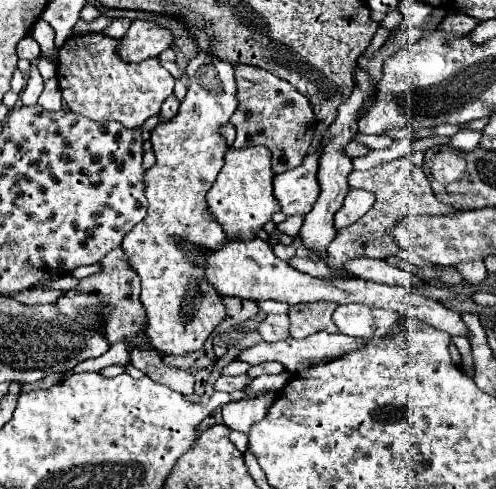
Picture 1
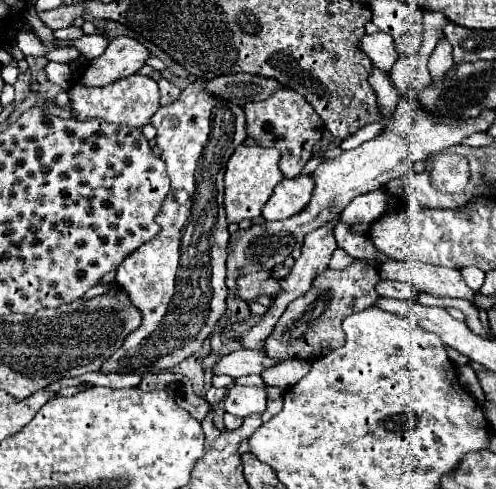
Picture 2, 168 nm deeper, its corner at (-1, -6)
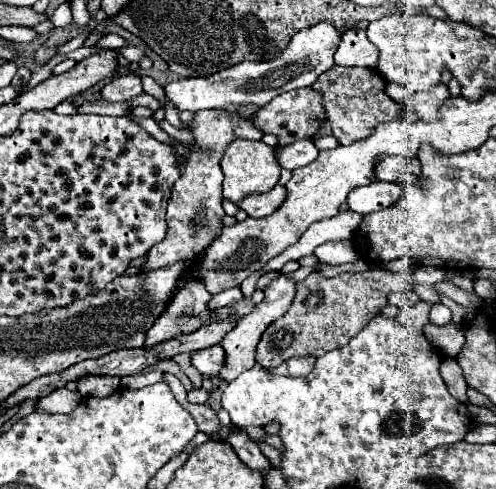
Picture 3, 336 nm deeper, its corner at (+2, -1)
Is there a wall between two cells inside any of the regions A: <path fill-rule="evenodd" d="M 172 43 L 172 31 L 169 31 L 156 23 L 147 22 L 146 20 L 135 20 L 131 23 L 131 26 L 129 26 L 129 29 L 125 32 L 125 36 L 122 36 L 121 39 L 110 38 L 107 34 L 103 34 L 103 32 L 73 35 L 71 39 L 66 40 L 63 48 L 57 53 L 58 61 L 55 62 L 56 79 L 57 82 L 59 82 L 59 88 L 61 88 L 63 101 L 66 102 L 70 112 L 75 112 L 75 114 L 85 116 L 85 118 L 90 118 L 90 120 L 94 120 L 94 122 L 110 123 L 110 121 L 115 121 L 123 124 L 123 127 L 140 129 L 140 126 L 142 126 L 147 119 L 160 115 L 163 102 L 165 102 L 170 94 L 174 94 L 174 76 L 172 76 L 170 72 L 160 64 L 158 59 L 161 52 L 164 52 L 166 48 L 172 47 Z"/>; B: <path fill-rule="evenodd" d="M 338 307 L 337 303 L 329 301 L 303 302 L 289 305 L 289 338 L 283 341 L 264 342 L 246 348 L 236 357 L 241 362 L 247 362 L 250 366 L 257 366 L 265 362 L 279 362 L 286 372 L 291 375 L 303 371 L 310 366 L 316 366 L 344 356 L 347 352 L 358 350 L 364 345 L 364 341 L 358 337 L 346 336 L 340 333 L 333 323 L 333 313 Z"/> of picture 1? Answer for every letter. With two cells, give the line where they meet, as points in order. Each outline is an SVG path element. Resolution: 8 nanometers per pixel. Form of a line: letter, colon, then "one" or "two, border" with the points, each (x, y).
A: two, border (119, 39), (115, 51), (123, 60), (139, 62), (148, 57), (157, 58)
B: two, border (339, 333), (319, 330), (299, 339), (289, 338)

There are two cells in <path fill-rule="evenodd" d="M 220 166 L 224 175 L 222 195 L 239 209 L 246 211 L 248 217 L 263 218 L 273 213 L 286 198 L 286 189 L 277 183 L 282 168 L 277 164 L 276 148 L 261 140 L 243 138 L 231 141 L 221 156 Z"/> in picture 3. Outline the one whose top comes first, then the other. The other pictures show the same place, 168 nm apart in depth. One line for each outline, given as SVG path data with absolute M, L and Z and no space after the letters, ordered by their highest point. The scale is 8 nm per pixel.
M243 138L231 141L221 156L220 166L224 175L222 195L232 203L238 203L242 197L253 193L265 193L278 185L282 168L277 164L276 148L270 147L261 140Z
M278 184L271 191L242 197L236 204L239 209L246 211L248 217L263 218L277 210L285 198L286 189Z

